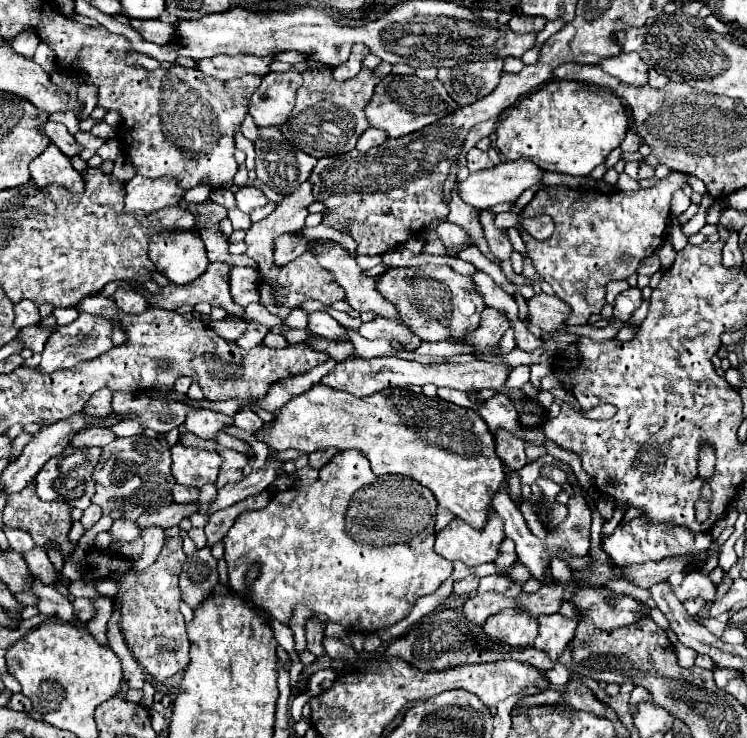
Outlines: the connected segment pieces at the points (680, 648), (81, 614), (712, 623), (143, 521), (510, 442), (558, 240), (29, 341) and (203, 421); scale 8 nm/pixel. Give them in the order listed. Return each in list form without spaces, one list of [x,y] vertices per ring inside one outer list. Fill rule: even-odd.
[[[676,642],[676,644],[674,644],[674,650],[676,650],[676,656],[678,656],[678,664],[680,664],[682,668],[692,668],[692,666],[694,666],[694,660],[696,660],[696,656],[698,656],[696,650],[684,646],[682,642]]]
[[[76,598],[72,604],[76,606],[76,618],[78,618],[80,622],[88,622],[90,618],[96,616],[96,614],[94,614],[96,610],[92,608],[92,606],[94,606],[92,600],[88,600],[88,598]]]
[[[724,612],[724,614],[720,614],[718,618],[700,618],[696,617],[696,621],[708,628],[714,636],[722,636],[722,632],[724,632],[724,628],[726,628],[726,622],[728,622],[728,618],[730,618],[730,612]]]
[[[198,502],[194,504],[170,504],[170,506],[164,506],[152,514],[144,514],[138,518],[138,526],[140,530],[146,530],[146,528],[152,528],[152,526],[158,526],[158,528],[172,528],[176,526],[182,518],[188,518],[190,514],[196,512],[196,506]]]
[[[496,430],[494,440],[496,440],[496,454],[502,458],[502,462],[508,468],[520,470],[522,466],[528,464],[526,454],[524,454],[524,442],[520,438],[512,436],[506,430]]]
[[[672,170],[648,190],[636,192],[582,192],[566,186],[540,190],[524,208],[522,218],[536,218],[548,214],[554,220],[554,234],[546,240],[534,240],[520,230],[526,246],[526,256],[532,260],[536,272],[546,278],[554,294],[568,302],[568,324],[586,324],[590,314],[598,314],[606,304],[606,284],[634,274],[640,260],[654,254],[664,242],[666,220],[670,216],[670,200],[676,190],[688,184],[688,174]]]
[[[26,326],[26,328],[20,328],[20,330],[18,330],[16,340],[18,340],[18,342],[22,342],[22,344],[24,344],[24,348],[28,348],[28,350],[32,350],[32,352],[36,354],[36,352],[42,352],[44,342],[46,342],[46,338],[50,336],[50,332],[52,332],[52,330],[54,330],[54,328]]]
[[[196,408],[192,412],[188,412],[186,416],[186,430],[204,438],[204,440],[214,440],[214,434],[218,430],[222,430],[226,424],[232,424],[232,418],[220,412],[210,412],[210,410],[202,410]]]

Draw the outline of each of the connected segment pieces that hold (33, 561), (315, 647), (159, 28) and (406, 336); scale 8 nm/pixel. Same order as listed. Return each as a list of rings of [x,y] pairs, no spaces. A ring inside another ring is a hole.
[[[36,546],[34,550],[26,552],[24,554],[24,560],[26,560],[32,576],[36,580],[40,580],[42,584],[50,584],[52,586],[52,584],[58,582],[58,572],[50,564],[50,560],[48,560],[48,556],[46,556],[46,552],[44,552],[42,546]]]
[[[310,620],[310,622],[306,622],[306,626],[308,626],[308,636],[306,636],[306,640],[308,640],[308,652],[312,652],[316,658],[324,656],[322,640],[324,640],[324,628],[326,628],[326,624],[320,622],[320,620]]]
[[[130,20],[132,28],[142,34],[144,40],[164,46],[176,38],[176,24],[168,24],[162,20]]]
[[[374,318],[372,322],[366,322],[358,328],[358,332],[368,338],[368,340],[376,340],[376,338],[386,338],[386,340],[400,340],[406,350],[414,350],[420,340],[416,336],[412,336],[412,332],[408,330],[406,324],[402,322],[392,322],[390,318]]]

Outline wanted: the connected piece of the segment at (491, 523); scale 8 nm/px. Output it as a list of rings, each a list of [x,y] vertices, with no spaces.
[[[496,510],[488,512],[484,528],[474,530],[464,520],[454,518],[446,528],[436,532],[436,552],[446,560],[462,560],[468,566],[494,562],[498,544],[504,540],[504,522]]]

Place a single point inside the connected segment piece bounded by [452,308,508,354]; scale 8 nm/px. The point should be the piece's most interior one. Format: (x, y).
(485, 338)

